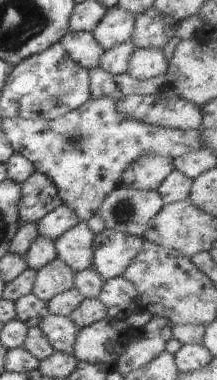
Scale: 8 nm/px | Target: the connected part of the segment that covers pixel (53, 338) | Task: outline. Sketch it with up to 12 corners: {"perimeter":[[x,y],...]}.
{"perimeter":[[49,314],[37,327],[55,351],[73,355],[78,329]]}

